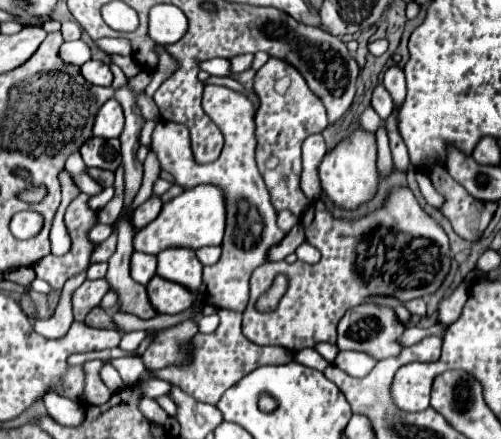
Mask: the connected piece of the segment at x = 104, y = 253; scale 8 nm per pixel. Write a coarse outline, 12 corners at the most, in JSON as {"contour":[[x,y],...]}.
{"contour":[[117,230],[95,247],[91,263],[109,261],[115,253]]}

